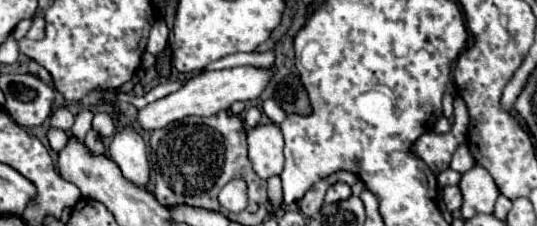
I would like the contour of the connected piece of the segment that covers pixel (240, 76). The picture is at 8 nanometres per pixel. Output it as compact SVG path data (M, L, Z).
M241 66L241 68L231 68L231 70L219 70L219 72L201 72L193 78L189 78L177 92L155 100L147 104L145 108L139 110L139 124L145 130L155 130L163 128L175 120L181 120L185 116L213 116L221 110L229 110L229 106L237 100L247 102L255 100L267 86L269 78L273 76L273 70L263 70L263 68L251 68L251 66Z

